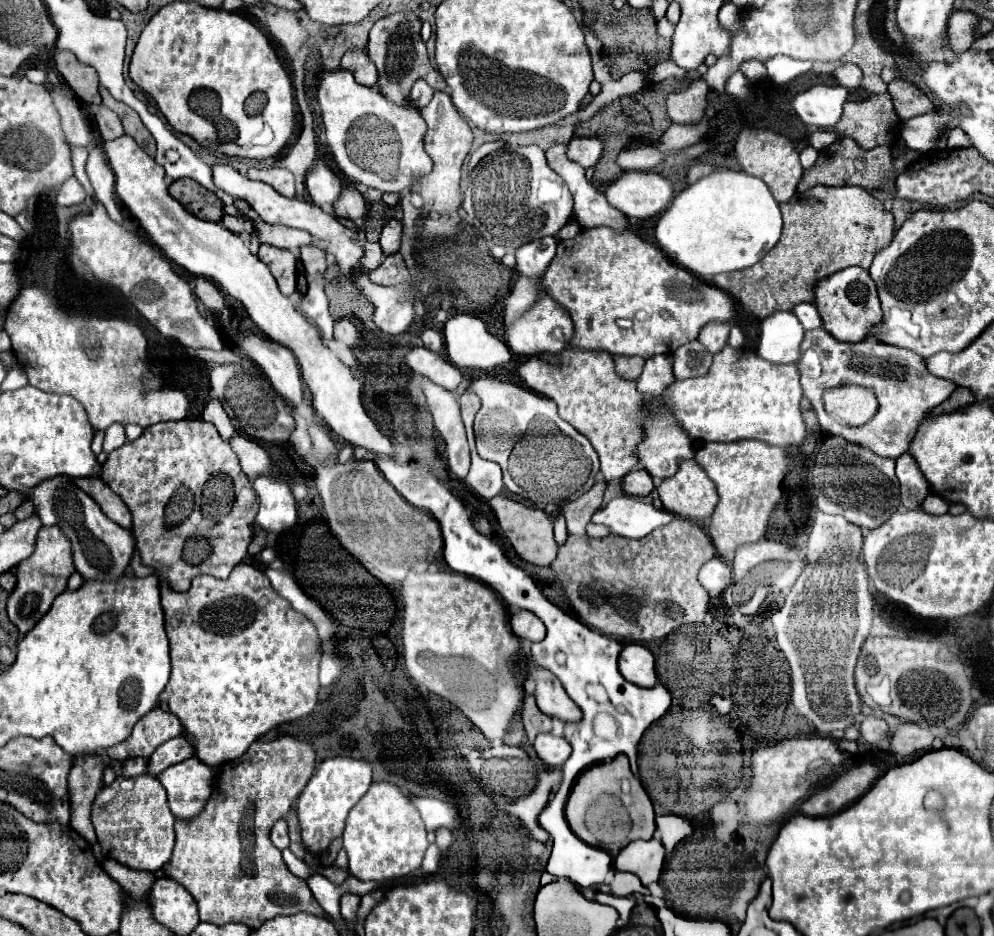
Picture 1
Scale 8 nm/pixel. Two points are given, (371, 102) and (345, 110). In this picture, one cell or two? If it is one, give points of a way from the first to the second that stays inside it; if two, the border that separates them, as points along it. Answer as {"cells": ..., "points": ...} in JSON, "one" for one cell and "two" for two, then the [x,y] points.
{"cells":"one","points":[[357,97]]}

